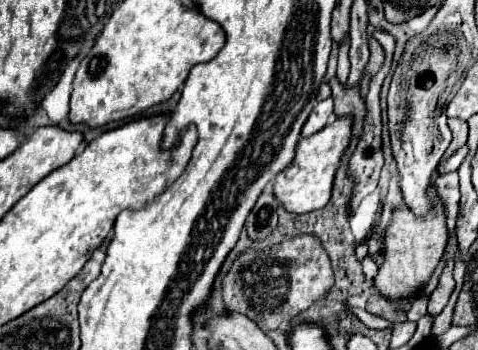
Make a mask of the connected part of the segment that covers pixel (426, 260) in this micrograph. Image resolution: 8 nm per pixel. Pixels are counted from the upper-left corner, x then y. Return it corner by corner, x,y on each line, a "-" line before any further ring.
439,170
433,172
431,184
427,188
427,194
433,200
433,208
425,216
417,216
405,202
397,206
391,212
391,222
385,228
383,234
383,262
375,274
375,288
389,300
409,296
415,290
419,290
433,274
435,266
439,264
445,244
447,244
447,214
445,214
445,204
437,192
437,178
441,176

